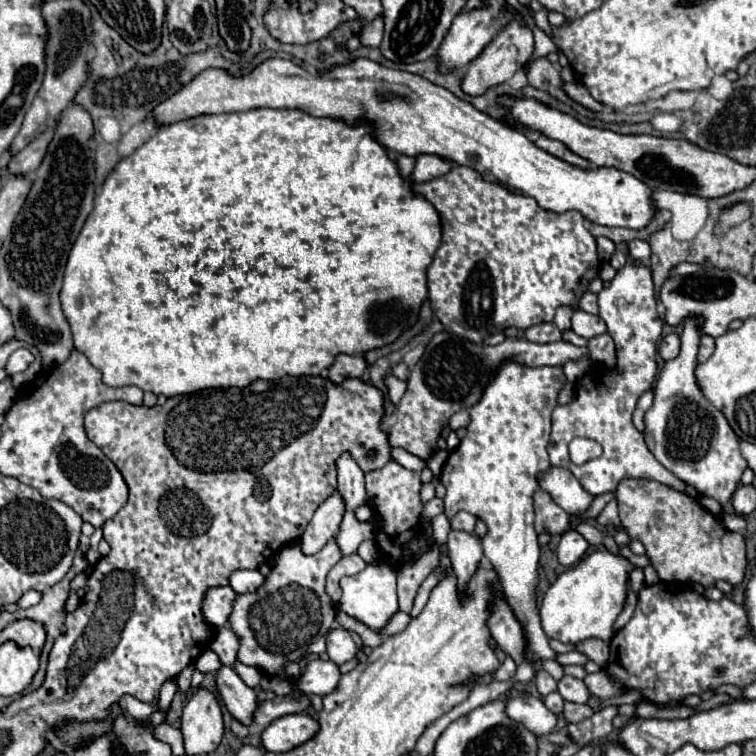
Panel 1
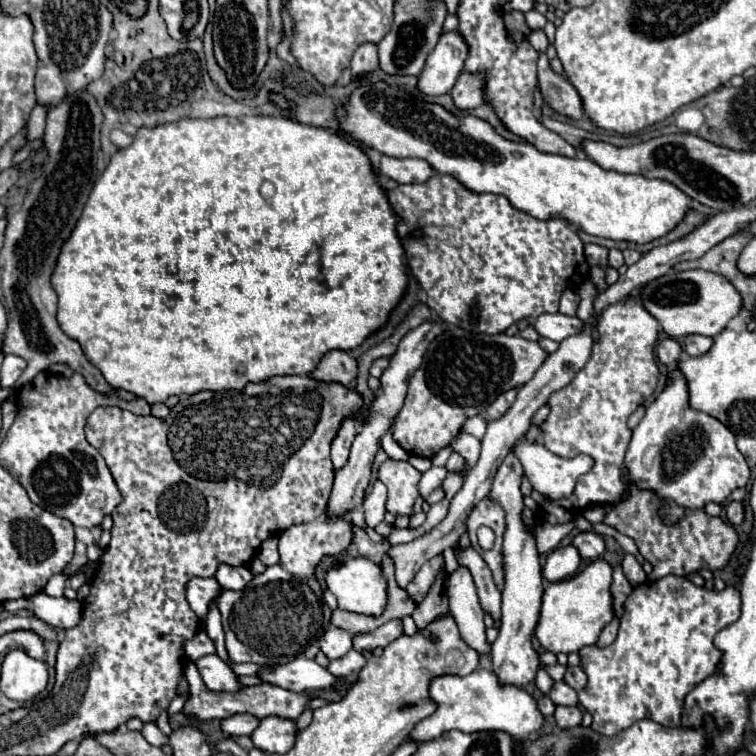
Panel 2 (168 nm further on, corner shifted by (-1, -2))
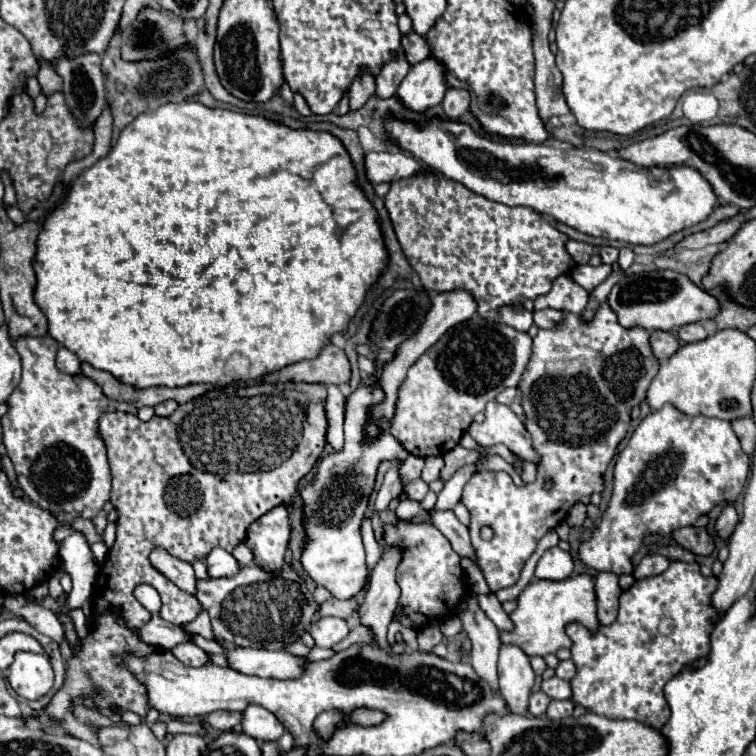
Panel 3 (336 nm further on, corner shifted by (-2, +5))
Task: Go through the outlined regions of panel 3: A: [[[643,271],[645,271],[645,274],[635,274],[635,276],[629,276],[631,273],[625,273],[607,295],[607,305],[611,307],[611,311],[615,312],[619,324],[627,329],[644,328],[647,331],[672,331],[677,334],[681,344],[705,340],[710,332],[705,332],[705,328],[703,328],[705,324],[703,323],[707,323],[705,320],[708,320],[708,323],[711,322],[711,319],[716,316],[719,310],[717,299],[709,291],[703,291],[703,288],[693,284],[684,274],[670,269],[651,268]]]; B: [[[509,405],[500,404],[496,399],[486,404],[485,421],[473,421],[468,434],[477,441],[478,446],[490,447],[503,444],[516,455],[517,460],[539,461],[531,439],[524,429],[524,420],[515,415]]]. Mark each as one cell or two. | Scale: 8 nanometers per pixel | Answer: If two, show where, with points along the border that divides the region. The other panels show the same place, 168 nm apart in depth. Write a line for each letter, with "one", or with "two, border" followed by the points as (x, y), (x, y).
A: two, border (702, 323), (699, 321), (684, 323), (676, 332)
B: one

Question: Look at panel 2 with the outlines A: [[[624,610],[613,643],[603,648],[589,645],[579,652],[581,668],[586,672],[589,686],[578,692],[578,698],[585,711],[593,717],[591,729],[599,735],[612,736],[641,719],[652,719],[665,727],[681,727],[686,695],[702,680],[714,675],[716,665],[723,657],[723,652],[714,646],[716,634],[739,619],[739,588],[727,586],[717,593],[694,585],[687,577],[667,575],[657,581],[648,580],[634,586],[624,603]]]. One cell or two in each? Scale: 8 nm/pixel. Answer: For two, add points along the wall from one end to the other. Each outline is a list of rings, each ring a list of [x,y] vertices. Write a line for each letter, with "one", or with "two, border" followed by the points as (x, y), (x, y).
A: one

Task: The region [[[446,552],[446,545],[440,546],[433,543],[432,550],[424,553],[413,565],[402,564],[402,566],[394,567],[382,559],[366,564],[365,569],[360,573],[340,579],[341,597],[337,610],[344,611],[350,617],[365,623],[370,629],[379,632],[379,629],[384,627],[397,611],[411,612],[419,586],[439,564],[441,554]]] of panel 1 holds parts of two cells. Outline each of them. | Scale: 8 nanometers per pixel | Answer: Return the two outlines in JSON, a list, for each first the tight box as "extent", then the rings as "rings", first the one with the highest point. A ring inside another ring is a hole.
[{"extent":[396,543,446,612],"rings":[[[433,543],[432,550],[424,553],[415,564],[402,564],[396,567],[396,587],[400,610],[411,612],[419,586],[439,564],[441,554],[446,552],[446,545],[440,546]]]},{"extent":[337,559,400,632],"rings":[[[382,559],[366,564],[365,569],[360,573],[342,577],[339,586],[341,586],[341,597],[337,604],[337,610],[344,611],[350,617],[365,623],[370,629],[377,632],[397,611],[400,611],[396,587],[396,567]]]}]

